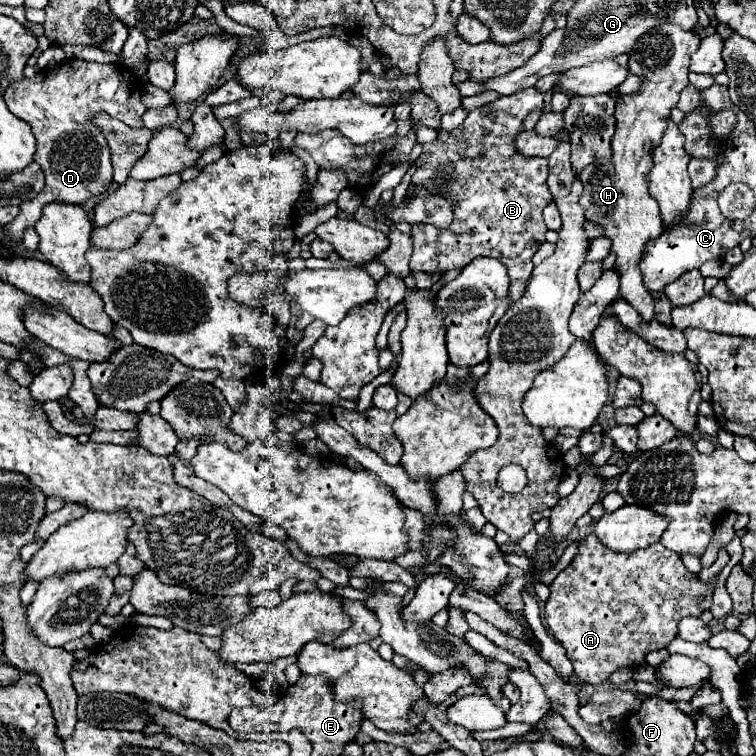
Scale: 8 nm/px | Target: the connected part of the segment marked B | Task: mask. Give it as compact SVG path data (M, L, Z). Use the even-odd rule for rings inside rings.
M528 87L510 97L500 97L490 105L470 111L464 125L460 127L462 131L452 131L452 133L440 131L438 139L434 143L428 143L422 147L422 155L416 159L416 173L412 175L408 195L414 191L412 187L418 187L418 185L432 191L432 195L438 195L438 173L436 171L440 171L440 175L450 177L446 183L442 183L440 189L442 189L444 197L452 199L452 203L454 203L454 221L448 229L430 227L426 233L422 231L420 235L418 235L418 229L412 231L414 253L412 253L410 269L414 273L416 271L436 273L436 271L446 271L446 269L460 269L460 267L468 265L470 259L474 259L474 257L494 257L508 267L508 275L510 275L510 295L508 297L512 301L522 297L522 293L528 285L528 279L532 275L532 269L534 269L532 255L536 253L538 245L544 243L544 235L546 235L546 223L542 217L542 209L548 203L552 203L552 195L546 187L546 177L548 177L546 159L530 159L530 157L518 155L516 147L514 147L514 139L522 131L520 113L526 115L534 107L536 107L536 87ZM468 129L480 129L480 139L476 143L478 147L474 147L472 139L466 137L466 135L472 135L472 131L468 131Z

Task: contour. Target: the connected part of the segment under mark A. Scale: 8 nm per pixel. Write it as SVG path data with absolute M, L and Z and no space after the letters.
M590 533L572 563L556 577L550 585L550 597L546 601L546 623L554 639L566 649L568 659L574 665L574 675L580 683L600 685L608 677L622 669L638 669L646 663L646 655L668 647L668 643L678 635L678 623L684 617L700 617L712 607L714 587L708 587L694 573L690 573L680 557L668 551L662 543L654 543L648 549L638 549L634 553L608 551L594 533Z

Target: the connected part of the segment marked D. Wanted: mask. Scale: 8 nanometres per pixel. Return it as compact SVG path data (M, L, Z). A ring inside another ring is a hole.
M66 59L62 65L56 65L52 69L42 69L32 79L20 79L20 81L12 83L12 87L8 87L8 91L4 91L4 101L6 101L8 109L16 117L28 121L28 125L32 127L32 133L38 141L34 161L40 165L40 169L44 171L44 177L46 177L44 191L40 191L32 201L22 203L18 217L10 225L4 225L6 235L12 235L12 239L20 239L24 229L28 225L34 225L40 219L40 211L46 203L54 203L54 201L84 203L86 199L98 197L110 189L110 183L112 183L110 151L108 151L102 131L92 121L94 121L94 115L108 113L112 119L120 119L128 127L140 129L142 115L144 115L146 107L142 105L142 91L138 87L138 81L140 79L122 63L104 65L104 63L90 63L90 61L82 61L82 59Z

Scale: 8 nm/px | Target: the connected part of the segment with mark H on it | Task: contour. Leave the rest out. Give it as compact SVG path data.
M664 23L644 33L630 51L630 73L642 79L640 91L620 95L616 103L616 133L612 137L612 157L600 159L592 167L578 173L584 185L580 205L586 209L586 219L600 225L612 239L612 253L616 253L616 271L620 273L620 293L644 317L654 317L654 297L646 291L640 275L640 259L648 239L664 233L658 203L644 183L648 167L652 167L652 147L660 143L670 111L678 103L680 91L688 85L690 55L698 49L700 37L696 31L684 31L680 25Z

